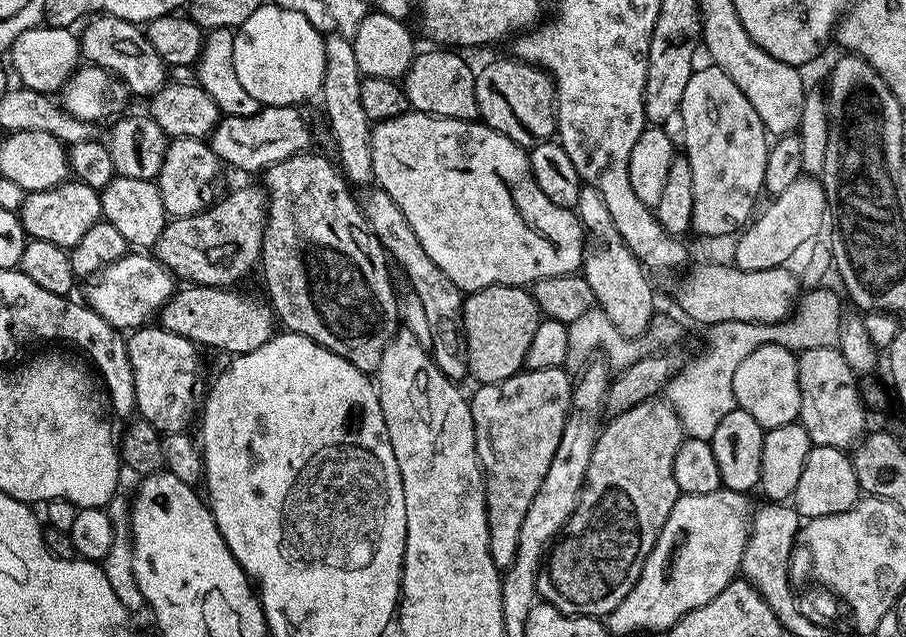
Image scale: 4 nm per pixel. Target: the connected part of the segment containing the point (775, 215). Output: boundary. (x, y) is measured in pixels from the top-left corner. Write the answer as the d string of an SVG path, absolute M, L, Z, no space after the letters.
M803 175L784 193L767 202L764 213L761 216L759 213L739 233L734 257L736 267L742 270L785 268L794 273L801 285L819 285L834 264L834 221L823 183L811 175Z

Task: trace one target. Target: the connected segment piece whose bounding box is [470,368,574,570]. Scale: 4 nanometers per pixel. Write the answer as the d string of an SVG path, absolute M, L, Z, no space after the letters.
M564 368L521 370L502 382L479 385L475 389L477 392L471 393L470 396L476 449L486 486L490 556L494 558L494 566L501 570L509 568L514 562L514 554L518 554L518 534L522 530L526 510L530 510L530 502L534 502L534 494L538 494L538 486L542 486L546 470L550 470L550 461L554 459L554 450L558 450L558 441L562 438L562 430L566 426L566 418L572 408L574 380L566 373Z

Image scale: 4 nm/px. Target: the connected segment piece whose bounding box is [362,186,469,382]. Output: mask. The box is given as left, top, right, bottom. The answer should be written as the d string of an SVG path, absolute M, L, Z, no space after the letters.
M379 186L373 187L365 200L362 200L362 211L372 232L383 246L385 253L390 257L391 263L396 264L404 271L403 279L418 294L422 301L422 307L426 310L426 318L430 322L430 338L432 339L432 359L442 370L442 374L453 382L460 382L463 376L469 375L468 355L466 354L466 342L464 341L464 323L462 322L461 310L464 309L465 293L460 287L430 259L430 254L422 250L422 242L418 242L418 234L410 230L410 222L406 222L406 214L398 210L394 198L383 192Z

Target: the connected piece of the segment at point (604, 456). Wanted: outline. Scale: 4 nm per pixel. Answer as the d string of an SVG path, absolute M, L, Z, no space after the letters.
M664 398L644 400L638 406L634 406L617 416L612 416L603 425L598 442L594 446L594 454L590 454L590 470L586 470L586 482L578 506L572 517L566 522L562 535L553 543L548 555L545 556L543 566L540 567L536 591L543 603L562 610L562 614L567 616L604 618L614 610L614 606L618 606L618 602L622 602L622 598L626 598L626 594L630 594L630 590L634 590L634 582L638 582L638 578L642 574L642 566L646 562L666 518L670 518L670 510L674 510L674 502L682 495L678 490L678 482L674 482L674 454L678 454L678 446L685 438L686 433L678 414Z

